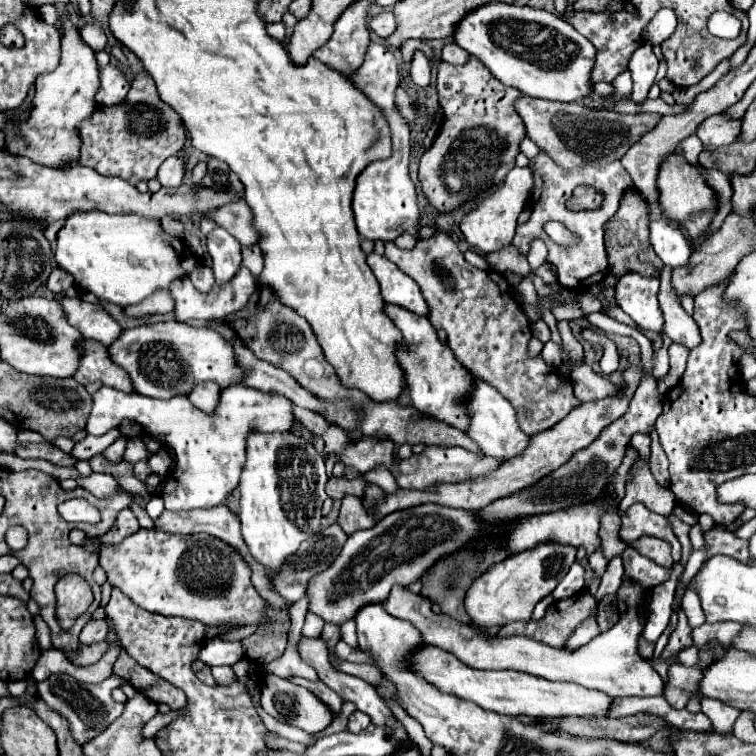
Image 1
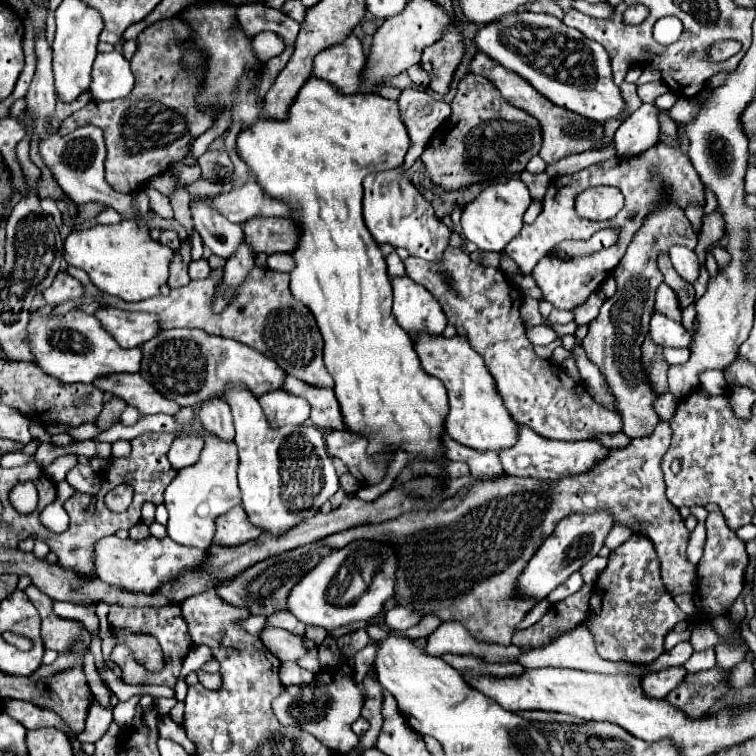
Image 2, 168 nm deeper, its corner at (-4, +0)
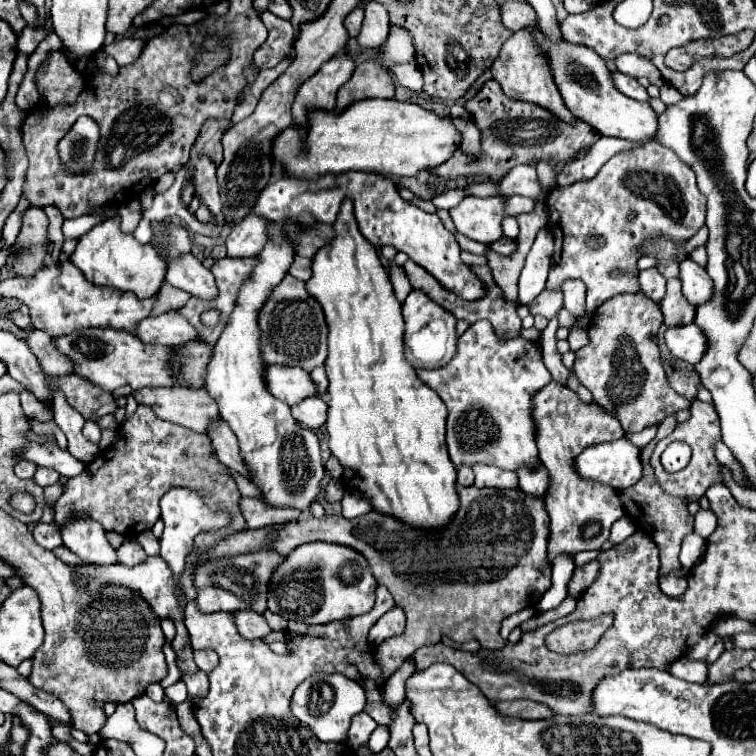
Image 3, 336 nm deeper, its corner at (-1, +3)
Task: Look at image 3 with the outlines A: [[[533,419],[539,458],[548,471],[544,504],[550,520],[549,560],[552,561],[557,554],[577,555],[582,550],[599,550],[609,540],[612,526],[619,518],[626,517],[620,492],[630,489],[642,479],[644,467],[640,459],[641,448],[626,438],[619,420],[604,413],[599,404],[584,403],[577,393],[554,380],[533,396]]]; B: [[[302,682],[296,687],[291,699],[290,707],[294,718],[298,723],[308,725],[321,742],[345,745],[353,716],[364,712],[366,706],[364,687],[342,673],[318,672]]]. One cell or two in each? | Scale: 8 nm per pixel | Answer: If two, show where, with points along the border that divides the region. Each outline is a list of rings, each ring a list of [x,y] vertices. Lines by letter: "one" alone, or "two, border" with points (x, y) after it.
A: two, border (625, 436), (587, 446), (574, 463), (575, 469), (582, 475), (609, 484), (619, 492)
B: one

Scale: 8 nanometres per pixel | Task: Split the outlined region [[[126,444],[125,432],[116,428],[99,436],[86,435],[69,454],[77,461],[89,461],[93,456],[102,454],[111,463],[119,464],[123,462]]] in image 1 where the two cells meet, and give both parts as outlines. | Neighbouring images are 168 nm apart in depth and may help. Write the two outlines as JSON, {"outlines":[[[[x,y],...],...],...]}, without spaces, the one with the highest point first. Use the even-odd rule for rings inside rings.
{"outlines":[[[[119,428],[112,429],[111,432],[106,432],[99,436],[86,435],[81,441],[78,441],[72,452],[69,454],[77,461],[89,461],[93,456],[100,455],[105,452],[106,448],[114,444],[115,440],[127,438],[125,432]]],[[[121,438],[115,440],[114,444],[111,444],[106,448],[105,452],[102,452],[102,456],[109,460],[111,463],[119,464],[123,462],[123,455],[126,449],[127,438]]]]}

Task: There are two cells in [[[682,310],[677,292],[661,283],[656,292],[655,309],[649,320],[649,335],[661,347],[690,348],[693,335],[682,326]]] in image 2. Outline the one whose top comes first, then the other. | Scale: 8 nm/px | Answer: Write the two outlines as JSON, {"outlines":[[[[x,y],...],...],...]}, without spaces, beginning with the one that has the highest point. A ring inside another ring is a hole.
{"outlines":[[[[661,283],[656,292],[655,309],[670,319],[682,323],[682,310],[677,292],[666,283]]],[[[654,309],[649,320],[649,335],[661,347],[690,348],[693,335],[681,323]]]]}

